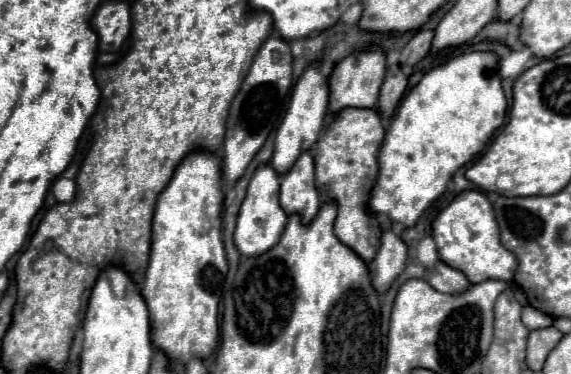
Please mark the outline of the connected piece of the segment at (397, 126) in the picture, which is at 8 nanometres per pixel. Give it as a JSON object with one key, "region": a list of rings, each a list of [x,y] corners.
{"region":[[[466,52],[426,72],[406,94],[378,152],[380,172],[370,200],[374,212],[386,214],[392,222],[414,226],[420,214],[446,190],[452,174],[482,152],[490,136],[504,124],[508,110],[498,64],[500,56],[496,52]]]}

